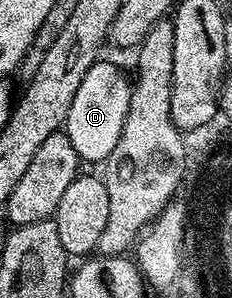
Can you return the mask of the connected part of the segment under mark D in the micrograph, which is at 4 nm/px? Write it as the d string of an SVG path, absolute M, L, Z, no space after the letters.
M107 58L97 60L90 70L86 70L86 78L82 78L82 86L78 86L78 94L74 94L74 102L70 106L70 114L66 131L70 142L74 142L74 150L81 161L97 160L103 162L118 146L118 138L122 134L122 122L126 122L126 110L130 106L132 84L130 76Z

